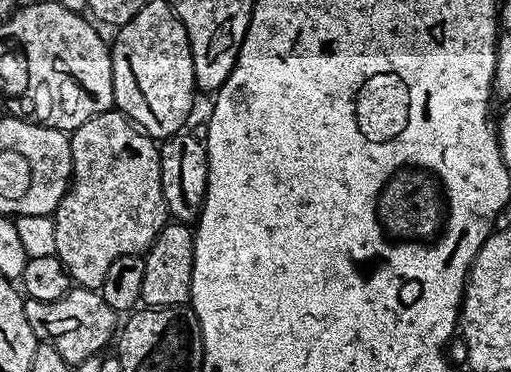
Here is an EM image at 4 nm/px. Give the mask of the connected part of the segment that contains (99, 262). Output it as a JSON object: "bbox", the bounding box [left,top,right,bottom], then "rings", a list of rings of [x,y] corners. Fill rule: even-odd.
{"bbox":[52,107,168,290],"rings":[[[113,107],[105,113],[86,119],[71,130],[72,180],[61,201],[54,206],[52,245],[54,256],[66,267],[69,278],[84,289],[99,290],[110,265],[122,256],[144,255],[155,242],[155,237],[168,224],[168,208],[162,195],[160,150],[157,142],[137,129],[125,113]]]}

